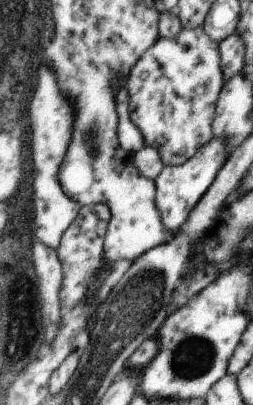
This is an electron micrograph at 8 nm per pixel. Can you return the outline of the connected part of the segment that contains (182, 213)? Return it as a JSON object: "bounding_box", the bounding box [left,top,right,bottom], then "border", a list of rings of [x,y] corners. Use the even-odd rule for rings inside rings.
{"bounding_box":[154,138,230,234],"border":[[[212,138],[192,158],[188,158],[188,162],[180,164],[180,166],[164,166],[162,172],[154,178],[154,184],[156,184],[154,204],[156,204],[156,210],[160,212],[160,222],[164,222],[168,232],[174,234],[174,232],[180,230],[180,226],[184,226],[184,222],[190,216],[190,210],[210,190],[210,186],[214,184],[220,168],[228,160],[228,156],[230,156],[230,148],[224,144],[224,140]]]}

